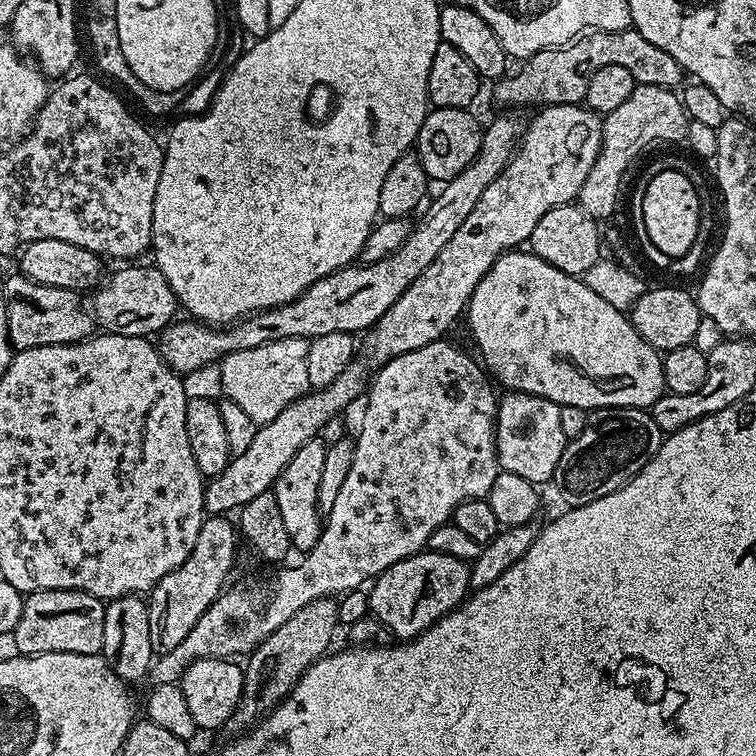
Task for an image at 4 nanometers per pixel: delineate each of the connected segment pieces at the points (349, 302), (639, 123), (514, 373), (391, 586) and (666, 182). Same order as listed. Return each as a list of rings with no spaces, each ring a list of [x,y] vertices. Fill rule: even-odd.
[[[508,110],[497,120],[492,120],[483,129],[480,137],[480,152],[453,180],[447,181],[444,188],[436,196],[428,217],[421,224],[413,227],[410,238],[402,246],[382,262],[373,264],[357,263],[355,266],[339,268],[326,278],[318,278],[306,289],[301,296],[286,302],[282,306],[268,308],[264,312],[254,312],[250,316],[237,320],[227,326],[202,324],[191,318],[180,318],[168,325],[158,336],[160,357],[171,366],[177,374],[196,372],[207,364],[215,365],[225,356],[238,350],[254,350],[254,346],[266,346],[266,342],[282,342],[282,338],[302,338],[313,340],[322,334],[338,334],[350,332],[353,334],[367,333],[374,327],[378,318],[402,298],[402,294],[438,258],[438,253],[450,237],[458,231],[458,226],[466,222],[470,210],[474,210],[478,198],[486,191],[486,186],[494,182],[506,170],[512,156],[524,139],[526,120],[523,115]]]
[[[637,84],[634,94],[630,94],[626,102],[622,102],[603,117],[602,146],[598,150],[598,158],[594,158],[594,167],[590,169],[590,174],[586,174],[586,182],[582,182],[578,197],[580,209],[597,222],[615,217],[612,215],[615,214],[616,203],[620,200],[620,183],[623,182],[628,167],[635,162],[636,155],[659,140],[683,141],[688,135],[688,121],[684,101],[673,89],[653,84]]]
[[[531,250],[504,252],[494,262],[494,266],[490,266],[490,270],[486,270],[486,274],[478,282],[468,303],[467,320],[468,328],[472,331],[472,340],[476,343],[477,350],[480,351],[479,359],[482,361],[483,367],[487,369],[491,379],[497,385],[505,384],[505,389],[546,398],[560,406],[578,406],[589,410],[598,408],[643,408],[648,410],[665,395],[661,353],[652,348],[650,342],[646,342],[646,338],[642,338],[642,334],[638,334],[638,330],[634,330],[631,319],[614,306],[610,306],[610,302],[605,302],[600,295],[594,294],[594,290],[590,290],[590,286],[586,286],[581,277],[562,274],[562,270],[558,270],[558,266],[550,266],[550,262],[542,262],[542,258],[538,258]]]
[[[425,550],[402,562],[394,562],[371,581],[367,589],[368,611],[379,618],[397,641],[414,640],[446,615],[463,604],[470,592],[470,568],[450,554]]]
[[[664,168],[649,178],[648,185],[640,196],[640,220],[644,223],[644,232],[648,235],[649,242],[662,255],[675,258],[686,254],[686,250],[694,246],[699,217],[697,181],[692,181],[686,173],[679,172],[676,168]]]

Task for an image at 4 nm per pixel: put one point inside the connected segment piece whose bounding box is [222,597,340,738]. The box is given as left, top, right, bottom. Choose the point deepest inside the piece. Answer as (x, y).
(271, 670)

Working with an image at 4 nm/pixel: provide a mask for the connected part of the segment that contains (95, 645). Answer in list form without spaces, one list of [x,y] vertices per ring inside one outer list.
[[[42,590],[25,595],[22,618],[14,633],[19,655],[73,652],[98,656],[103,653],[102,626],[105,601],[78,590]]]

